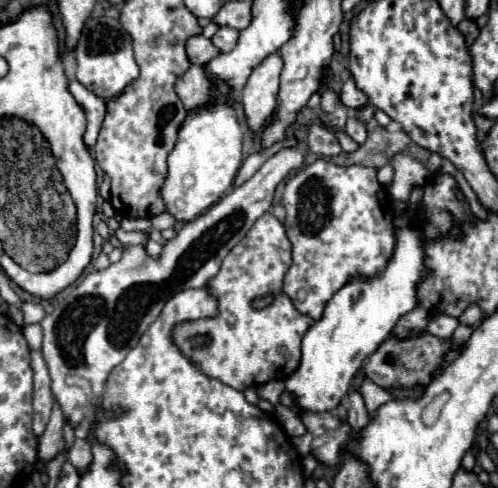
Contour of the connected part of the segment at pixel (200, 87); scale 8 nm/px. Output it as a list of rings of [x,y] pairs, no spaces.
[[[192,65],[176,81],[176,93],[180,95],[180,99],[182,99],[188,113],[206,107],[214,97],[214,89],[212,89],[210,81],[206,79],[202,67],[196,67],[196,65]]]

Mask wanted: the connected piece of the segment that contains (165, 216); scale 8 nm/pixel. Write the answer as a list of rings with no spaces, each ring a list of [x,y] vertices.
[[[160,213],[160,215],[152,217],[150,223],[152,223],[152,229],[154,229],[154,231],[164,231],[164,229],[174,227],[174,225],[176,225],[176,219],[174,219],[174,215],[170,215],[170,213]]]

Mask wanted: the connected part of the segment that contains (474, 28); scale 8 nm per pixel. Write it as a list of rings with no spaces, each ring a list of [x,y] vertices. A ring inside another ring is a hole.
[[[464,19],[464,21],[458,25],[458,29],[460,29],[462,35],[466,37],[466,45],[472,45],[474,39],[478,37],[478,33],[480,33],[480,29],[478,29],[478,25],[476,25],[474,19]]]

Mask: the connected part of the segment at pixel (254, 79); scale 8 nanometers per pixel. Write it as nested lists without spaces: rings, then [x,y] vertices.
[[[280,53],[268,55],[260,65],[256,65],[252,69],[252,75],[248,77],[248,81],[242,89],[246,123],[254,131],[262,129],[276,111],[282,65],[284,65],[284,61],[282,61]]]

